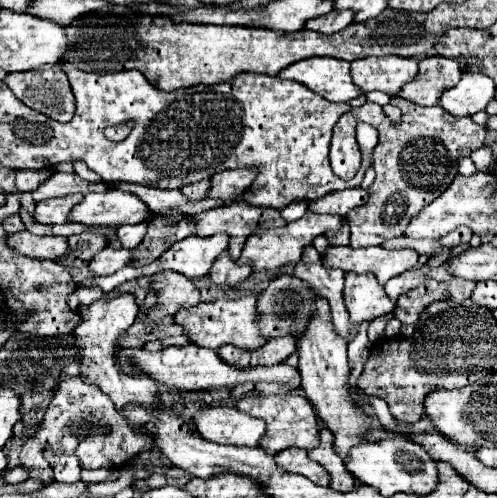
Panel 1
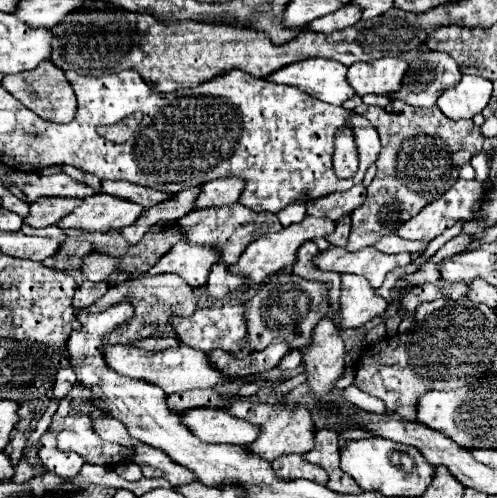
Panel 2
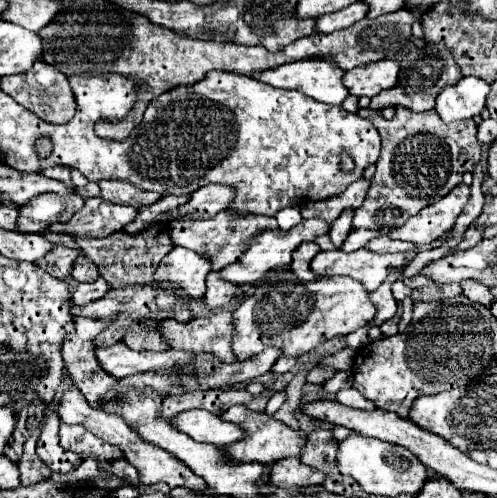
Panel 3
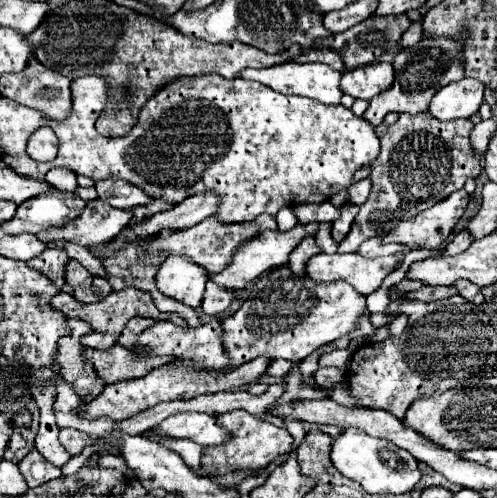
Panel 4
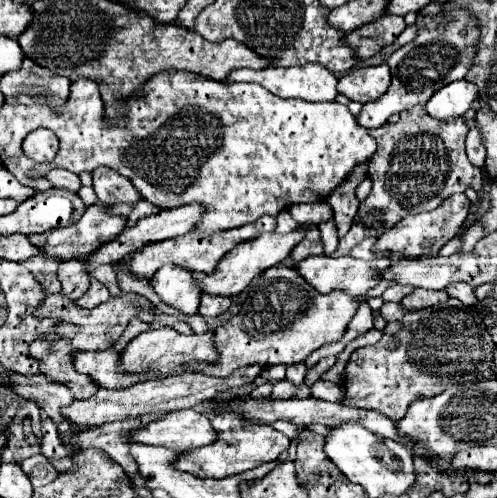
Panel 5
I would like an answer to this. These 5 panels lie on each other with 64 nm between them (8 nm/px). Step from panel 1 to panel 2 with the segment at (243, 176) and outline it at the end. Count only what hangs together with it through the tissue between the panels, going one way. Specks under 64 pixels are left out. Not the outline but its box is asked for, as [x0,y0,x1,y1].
[194,178,244,210]

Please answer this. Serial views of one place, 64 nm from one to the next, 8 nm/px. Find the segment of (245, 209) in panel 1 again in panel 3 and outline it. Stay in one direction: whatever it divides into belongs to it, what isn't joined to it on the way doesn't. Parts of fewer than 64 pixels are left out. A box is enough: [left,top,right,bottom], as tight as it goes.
[168,210,278,270]

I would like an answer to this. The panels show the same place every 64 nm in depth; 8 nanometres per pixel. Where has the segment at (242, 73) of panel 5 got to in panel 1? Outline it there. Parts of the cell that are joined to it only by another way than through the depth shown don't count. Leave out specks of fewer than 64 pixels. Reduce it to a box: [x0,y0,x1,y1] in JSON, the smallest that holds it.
[278,58,362,102]

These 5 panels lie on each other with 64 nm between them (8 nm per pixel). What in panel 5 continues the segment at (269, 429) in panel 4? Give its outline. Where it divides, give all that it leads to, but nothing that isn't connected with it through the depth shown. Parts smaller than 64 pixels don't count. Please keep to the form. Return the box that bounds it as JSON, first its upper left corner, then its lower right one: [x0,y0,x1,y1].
[174,412,290,478]

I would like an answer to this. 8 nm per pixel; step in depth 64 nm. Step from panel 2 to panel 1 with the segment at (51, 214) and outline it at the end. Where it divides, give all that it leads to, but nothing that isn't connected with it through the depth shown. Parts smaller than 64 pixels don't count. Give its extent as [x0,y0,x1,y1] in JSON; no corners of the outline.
[34,194,82,224]

